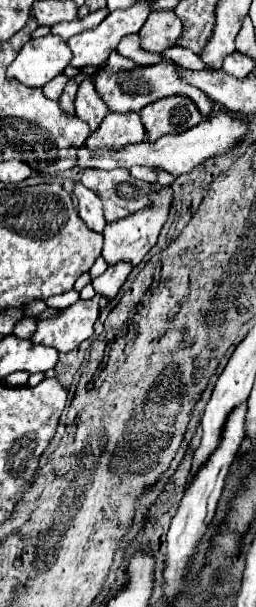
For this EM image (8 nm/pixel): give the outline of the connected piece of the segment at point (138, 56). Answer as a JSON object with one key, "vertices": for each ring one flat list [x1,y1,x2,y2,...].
{"vertices":[[127,35,121,39,121,43,117,45,117,53,127,57,127,59,133,59,135,63,139,65,153,65,153,63,159,63,163,61,161,55,155,55,155,53,149,53,149,51,143,51,139,47,139,37,137,35]]}

